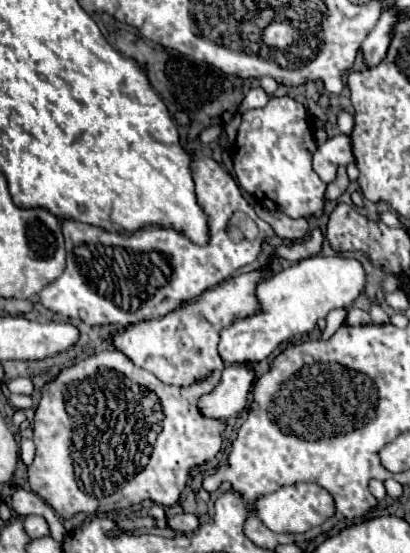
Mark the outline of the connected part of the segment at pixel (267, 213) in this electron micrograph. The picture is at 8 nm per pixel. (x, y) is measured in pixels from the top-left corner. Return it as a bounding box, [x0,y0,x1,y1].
[255,204,309,242]

